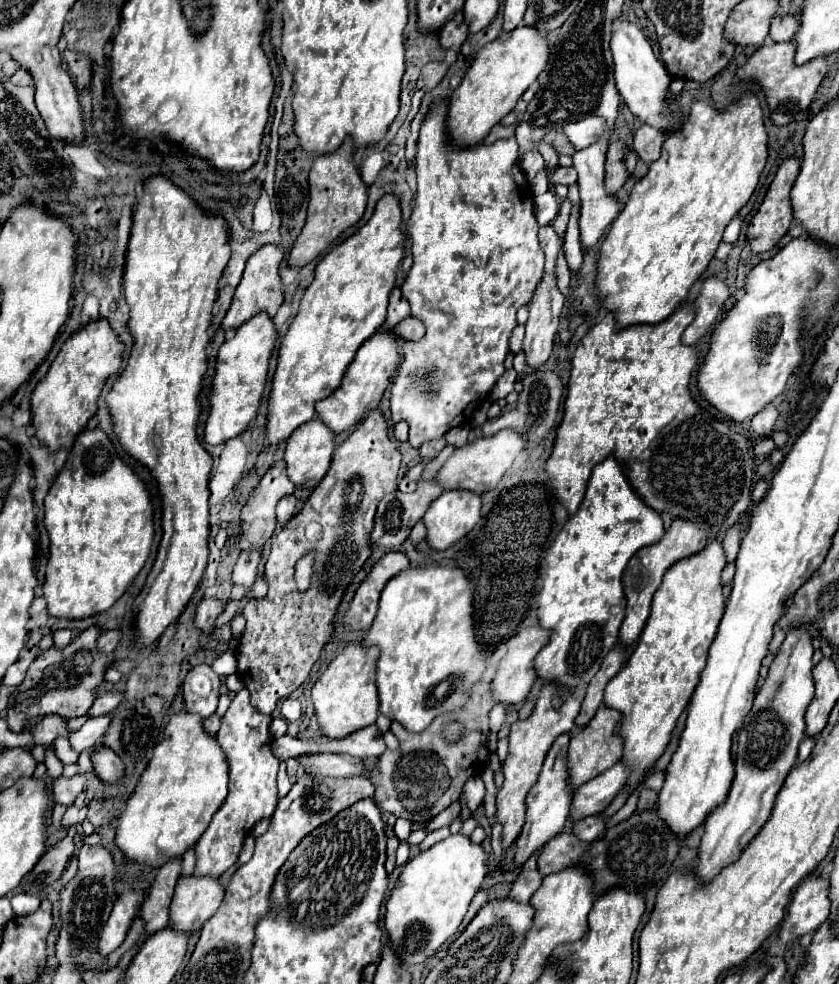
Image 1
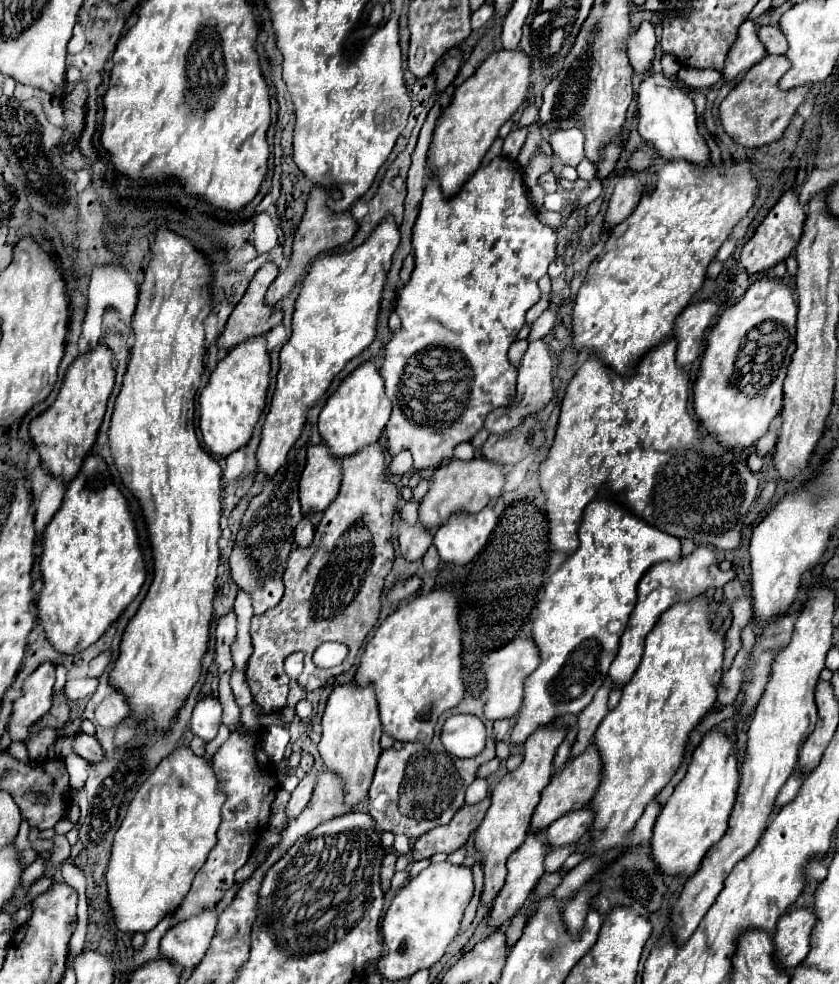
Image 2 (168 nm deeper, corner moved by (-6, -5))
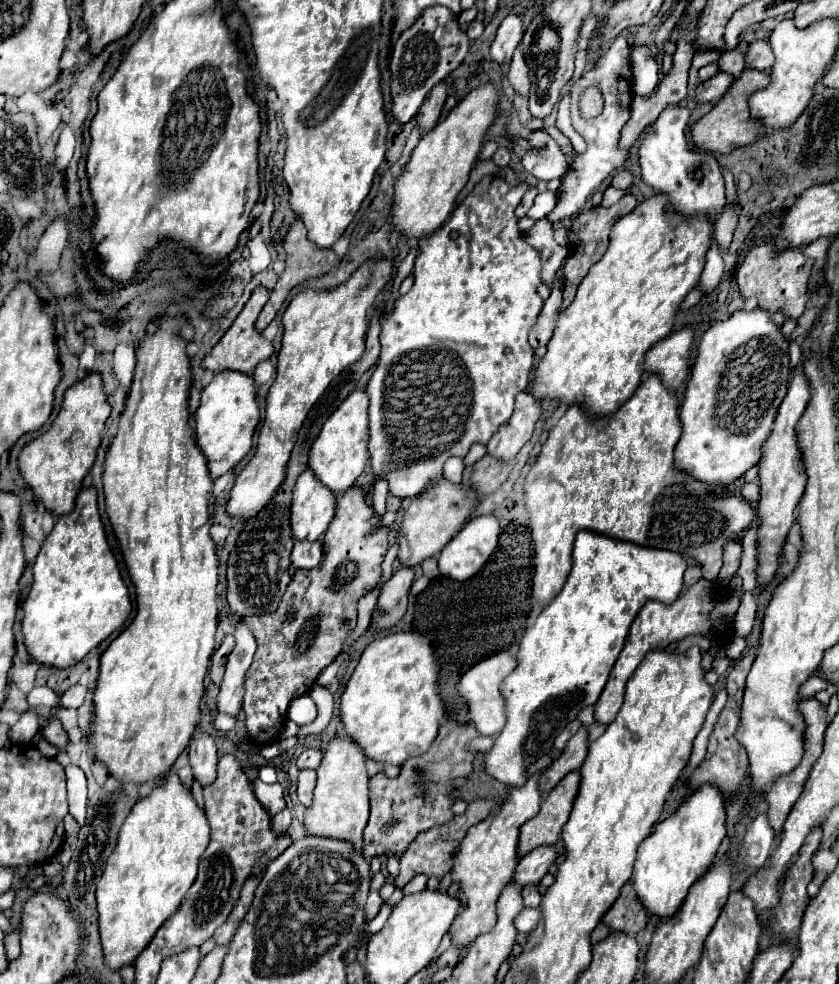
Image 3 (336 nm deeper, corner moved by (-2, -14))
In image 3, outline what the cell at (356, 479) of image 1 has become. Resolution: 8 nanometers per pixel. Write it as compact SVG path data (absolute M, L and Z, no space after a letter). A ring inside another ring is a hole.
M352 485L348 491L344 491L344 495L338 497L336 515L334 515L330 527L328 527L326 533L324 533L324 557L322 557L320 565L314 567L314 569L298 569L298 571L294 573L294 577L292 577L292 581L290 581L290 585L288 585L288 591L286 591L286 595L284 595L280 607L276 609L276 613L270 613L268 617L244 617L244 619L242 619L242 621L246 623L246 627L252 631L252 635L256 637L256 643L258 643L258 651L256 651L256 655L254 655L254 663L252 663L252 667L250 667L248 673L246 673L246 693L244 693L244 705L242 705L244 715L246 715L246 729L248 729L248 733L250 733L250 741L252 741L252 743L268 745L268 743L276 741L276 733L278 733L278 729L282 727L282 723L286 721L286 709L288 709L290 701L296 699L296 697L300 697L300 695L304 695L304 693L308 693L308 691L312 689L312 683L316 681L318 673L320 673L324 667L328 667L328 665L338 657L338 653L342 651L344 641L348 639L348 635L350 635L350 633L354 631L354 627L356 627L356 613L358 613L356 607L358 607L358 599L364 597L366 593L370 593L370 591L378 585L378 581L382 579L382 559L384 559L384 555L386 555L386 551L388 551L388 545L390 545L390 543L388 543L388 527L382 525L382 517L378 517L376 511L368 505L364 489L358 487L358 485ZM290 611L294 613L294 617L288 621L288 613L290 613Z

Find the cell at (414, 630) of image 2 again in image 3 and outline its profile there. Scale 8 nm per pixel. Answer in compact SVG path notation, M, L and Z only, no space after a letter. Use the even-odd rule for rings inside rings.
M398 631L376 637L364 649L358 667L354 669L342 699L340 717L346 733L364 749L364 753L378 763L402 765L406 759L424 755L438 735L440 723L446 719L446 707L440 697L440 663L432 651L432 637L420 635L418 631Z

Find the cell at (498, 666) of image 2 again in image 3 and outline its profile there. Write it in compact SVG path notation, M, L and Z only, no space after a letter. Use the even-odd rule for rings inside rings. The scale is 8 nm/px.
M502 651L498 655L492 655L484 661L480 661L478 665L474 665L472 669L468 669L460 683L460 695L468 701L468 713L470 719L474 721L476 729L480 731L480 735L498 735L504 729L506 723L506 715L504 715L504 695L500 695L500 683L516 669L516 657L510 655L508 651Z

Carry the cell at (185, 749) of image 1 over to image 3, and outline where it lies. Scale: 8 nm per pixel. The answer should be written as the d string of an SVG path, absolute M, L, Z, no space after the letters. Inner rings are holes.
M170 773L160 787L134 803L96 887L100 939L108 967L132 965L158 927L176 913L196 879L198 861L208 847L208 839L208 819L194 801L190 787L176 773Z

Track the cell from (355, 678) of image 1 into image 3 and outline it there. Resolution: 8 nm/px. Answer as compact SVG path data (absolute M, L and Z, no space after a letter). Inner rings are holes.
M336 735L324 755L322 763L316 769L318 785L314 791L314 803L304 813L306 833L346 839L354 843L356 849L362 845L362 831L368 823L368 771L366 771L366 755L360 751L360 745L348 735Z

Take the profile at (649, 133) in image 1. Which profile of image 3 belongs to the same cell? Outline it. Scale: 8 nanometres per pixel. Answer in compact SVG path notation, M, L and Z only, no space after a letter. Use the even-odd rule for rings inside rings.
M622 169L622 171L618 171L614 177L612 177L612 187L616 187L616 189L628 189L630 185L632 185L632 173L630 171L626 171L626 169Z

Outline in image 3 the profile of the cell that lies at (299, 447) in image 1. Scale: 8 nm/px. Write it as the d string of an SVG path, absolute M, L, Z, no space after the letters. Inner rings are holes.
M304 471L294 485L294 499L290 509L290 523L296 539L316 541L334 517L336 499L312 471Z

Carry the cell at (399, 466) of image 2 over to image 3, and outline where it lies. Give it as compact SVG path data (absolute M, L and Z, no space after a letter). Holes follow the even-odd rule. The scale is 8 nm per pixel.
M378 477L372 491L372 507L378 515L384 515L386 511L386 497L388 497L388 481L386 477Z

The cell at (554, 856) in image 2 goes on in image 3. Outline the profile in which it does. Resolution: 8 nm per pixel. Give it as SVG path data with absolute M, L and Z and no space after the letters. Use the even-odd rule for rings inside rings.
M536 885L522 887L522 897L524 897L524 905L526 905L526 907L538 907L538 905L540 905L540 899L542 899Z

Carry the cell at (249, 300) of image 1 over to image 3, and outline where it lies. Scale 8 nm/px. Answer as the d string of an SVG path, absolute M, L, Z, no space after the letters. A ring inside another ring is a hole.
M262 285L256 287L256 289L252 291L248 303L246 303L244 309L240 311L240 315L234 319L232 327L230 327L230 329L224 333L224 337L216 343L216 347L210 351L210 355L204 357L202 365L204 365L206 369L212 369L214 373L220 373L220 371L224 371L224 369L234 369L234 371L244 371L244 373L252 375L254 369L256 369L256 365L258 365L262 359L268 359L268 357L272 355L272 351L274 351L272 343L270 343L268 339L264 339L264 335L254 329L254 321L256 321L260 309L266 305L266 301L268 301L268 289L262 287Z

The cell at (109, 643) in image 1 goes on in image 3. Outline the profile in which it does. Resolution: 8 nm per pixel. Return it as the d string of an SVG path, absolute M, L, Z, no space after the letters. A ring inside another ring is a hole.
M72 685L64 695L62 695L62 701L60 701L60 707L72 707L72 709L78 709L84 701L88 693L88 687L86 685Z

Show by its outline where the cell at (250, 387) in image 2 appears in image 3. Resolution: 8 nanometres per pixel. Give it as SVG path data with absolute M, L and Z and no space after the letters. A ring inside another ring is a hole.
M222 371L216 373L212 383L202 391L200 407L194 415L196 419L196 443L208 459L210 477L218 479L232 467L236 467L252 449L252 435L260 421L258 401L256 401L256 383L252 375Z

